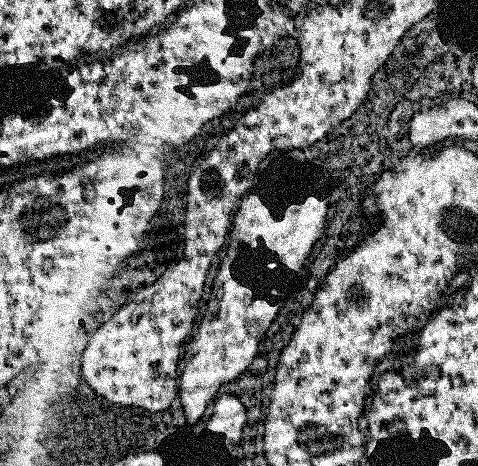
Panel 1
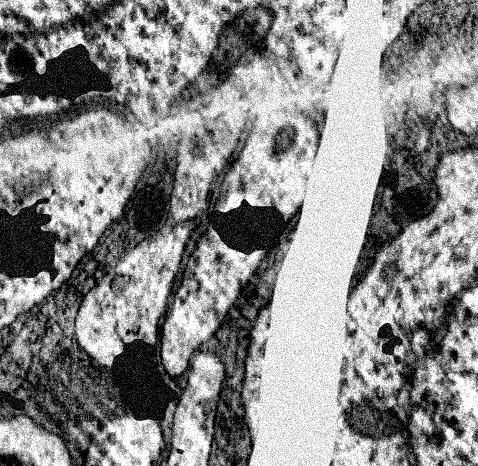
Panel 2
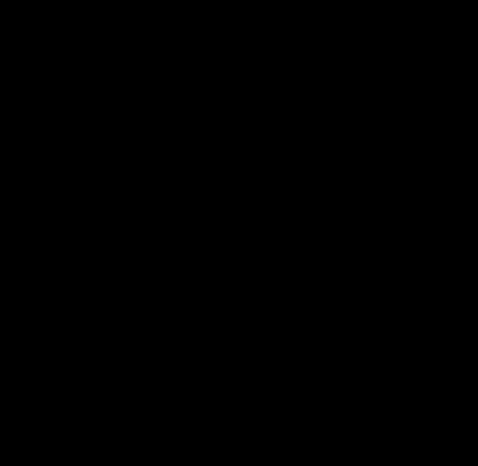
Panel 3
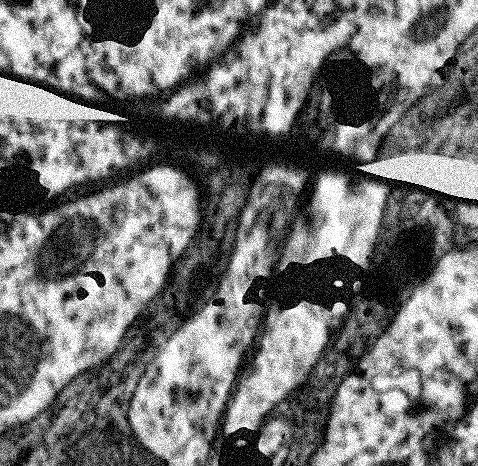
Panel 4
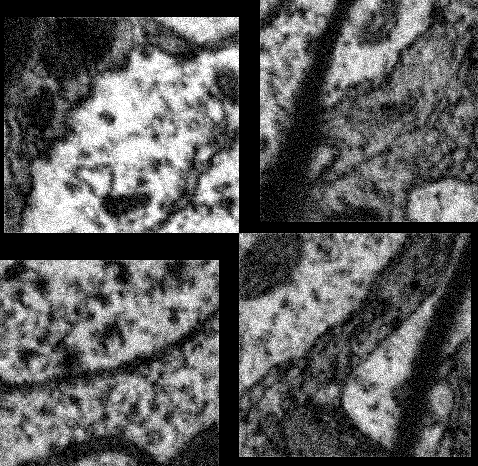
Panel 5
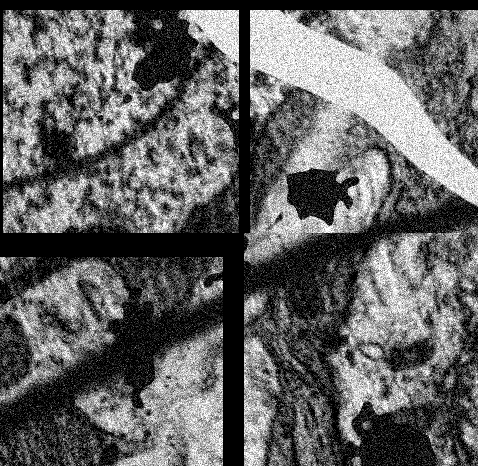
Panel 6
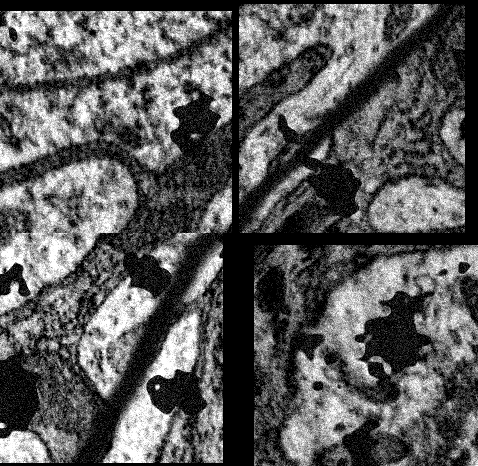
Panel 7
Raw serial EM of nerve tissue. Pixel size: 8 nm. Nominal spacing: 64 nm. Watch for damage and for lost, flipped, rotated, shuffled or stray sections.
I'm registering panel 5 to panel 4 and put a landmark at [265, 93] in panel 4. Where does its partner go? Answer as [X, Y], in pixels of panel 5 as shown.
[271, 96]

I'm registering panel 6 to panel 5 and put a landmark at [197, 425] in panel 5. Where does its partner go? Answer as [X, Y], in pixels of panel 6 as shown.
[196, 200]

